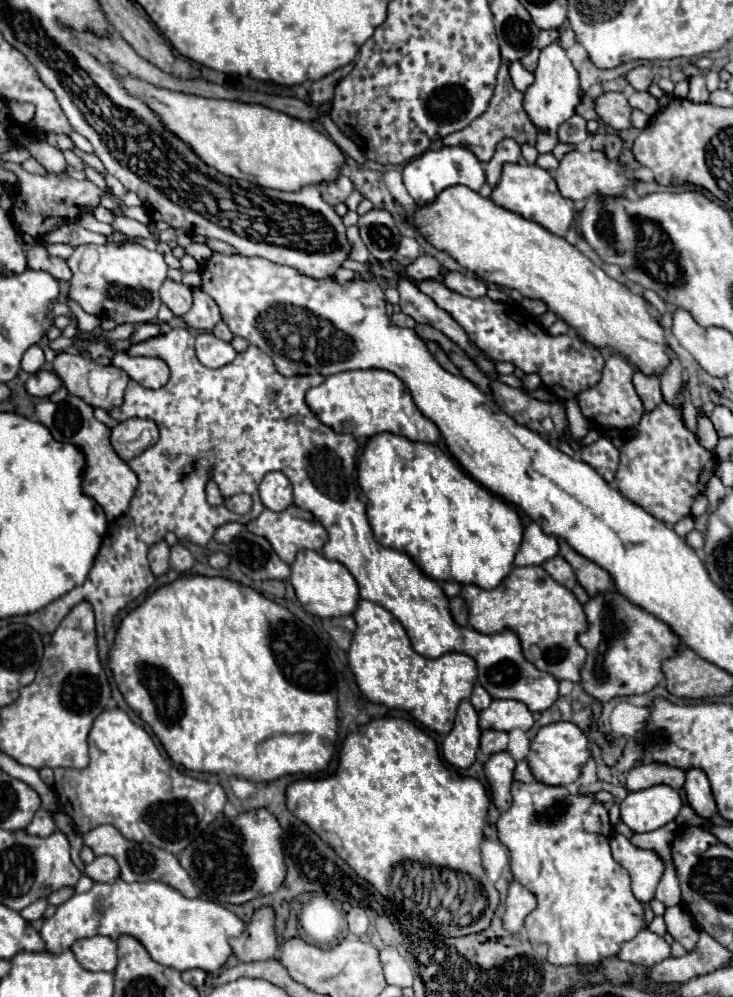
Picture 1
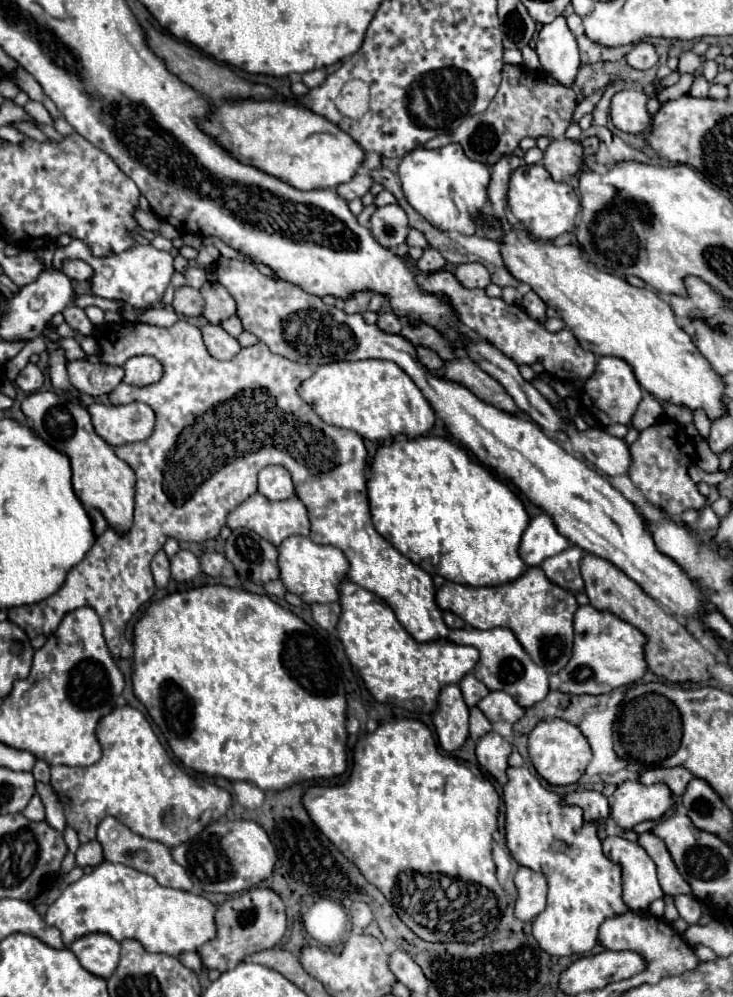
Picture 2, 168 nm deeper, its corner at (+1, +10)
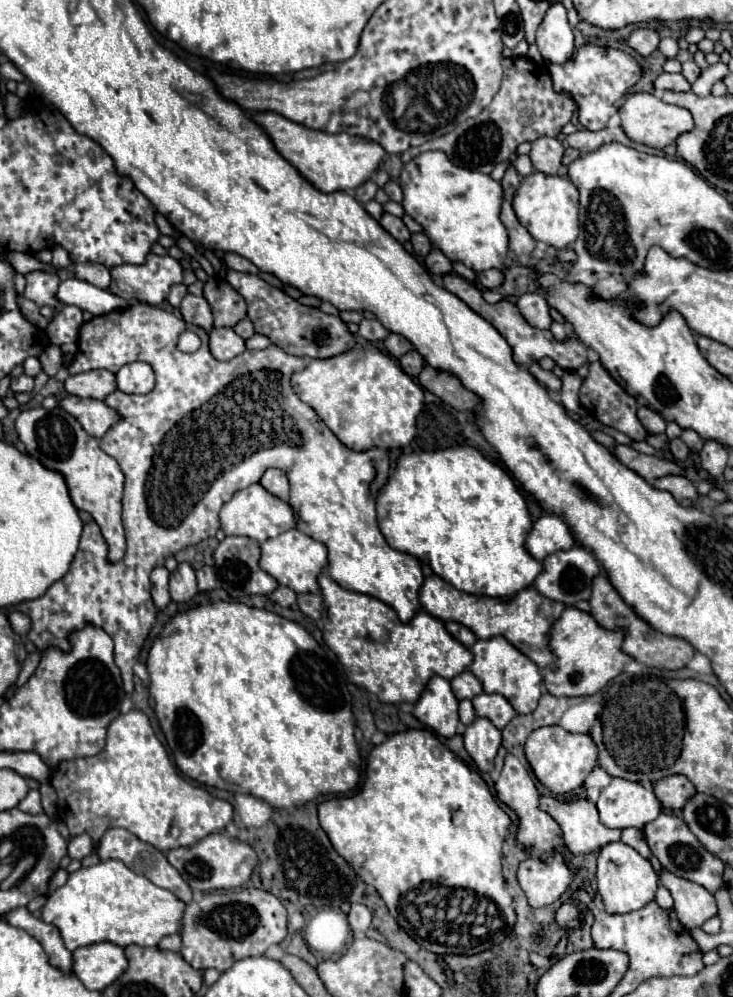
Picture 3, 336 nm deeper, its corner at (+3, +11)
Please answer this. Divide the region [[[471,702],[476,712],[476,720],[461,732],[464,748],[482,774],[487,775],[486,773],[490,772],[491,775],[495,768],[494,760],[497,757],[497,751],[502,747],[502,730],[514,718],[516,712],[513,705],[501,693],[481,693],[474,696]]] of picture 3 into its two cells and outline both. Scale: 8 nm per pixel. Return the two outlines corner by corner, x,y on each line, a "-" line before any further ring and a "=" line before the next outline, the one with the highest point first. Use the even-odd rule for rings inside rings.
481,693
474,696
471,702
473,703
476,717
490,720
499,730
503,730
516,714
513,705
501,693
=
476,717
476,720
463,728
464,748
476,767
483,775
493,774
499,747
502,747
502,730
486,718

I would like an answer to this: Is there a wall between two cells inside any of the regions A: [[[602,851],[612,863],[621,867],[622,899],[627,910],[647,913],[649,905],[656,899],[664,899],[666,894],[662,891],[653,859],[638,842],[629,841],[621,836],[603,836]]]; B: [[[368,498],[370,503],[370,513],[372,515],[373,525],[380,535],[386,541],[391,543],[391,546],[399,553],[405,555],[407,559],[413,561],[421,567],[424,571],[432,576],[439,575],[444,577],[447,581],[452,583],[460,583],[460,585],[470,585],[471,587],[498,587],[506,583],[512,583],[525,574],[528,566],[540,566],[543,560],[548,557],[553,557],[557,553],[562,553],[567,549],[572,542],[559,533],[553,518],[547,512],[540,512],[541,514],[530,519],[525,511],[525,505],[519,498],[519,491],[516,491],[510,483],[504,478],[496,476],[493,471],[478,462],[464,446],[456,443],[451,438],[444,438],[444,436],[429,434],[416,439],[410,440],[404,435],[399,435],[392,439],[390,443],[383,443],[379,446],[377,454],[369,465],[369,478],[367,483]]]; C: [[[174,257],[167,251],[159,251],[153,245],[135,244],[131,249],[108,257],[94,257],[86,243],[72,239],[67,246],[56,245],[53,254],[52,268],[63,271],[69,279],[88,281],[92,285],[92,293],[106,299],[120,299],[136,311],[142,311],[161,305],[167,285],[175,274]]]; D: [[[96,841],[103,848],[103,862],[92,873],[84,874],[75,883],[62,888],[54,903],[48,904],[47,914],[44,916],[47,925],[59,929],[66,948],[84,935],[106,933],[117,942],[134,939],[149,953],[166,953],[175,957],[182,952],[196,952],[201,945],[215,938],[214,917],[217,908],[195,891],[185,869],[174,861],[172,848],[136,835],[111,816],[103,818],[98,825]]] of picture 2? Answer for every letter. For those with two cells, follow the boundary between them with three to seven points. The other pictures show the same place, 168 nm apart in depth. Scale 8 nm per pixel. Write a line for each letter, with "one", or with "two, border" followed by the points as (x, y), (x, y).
A: one
B: two, border (530, 519), (522, 532), (518, 546), (519, 556), (528, 565)
C: two, border (61, 269), (61, 265), (68, 259), (84, 260), (93, 270), (90, 281)
D: two, border (104, 860), (121, 862), (132, 866), (150, 874), (160, 884), (165, 886), (194, 891)

